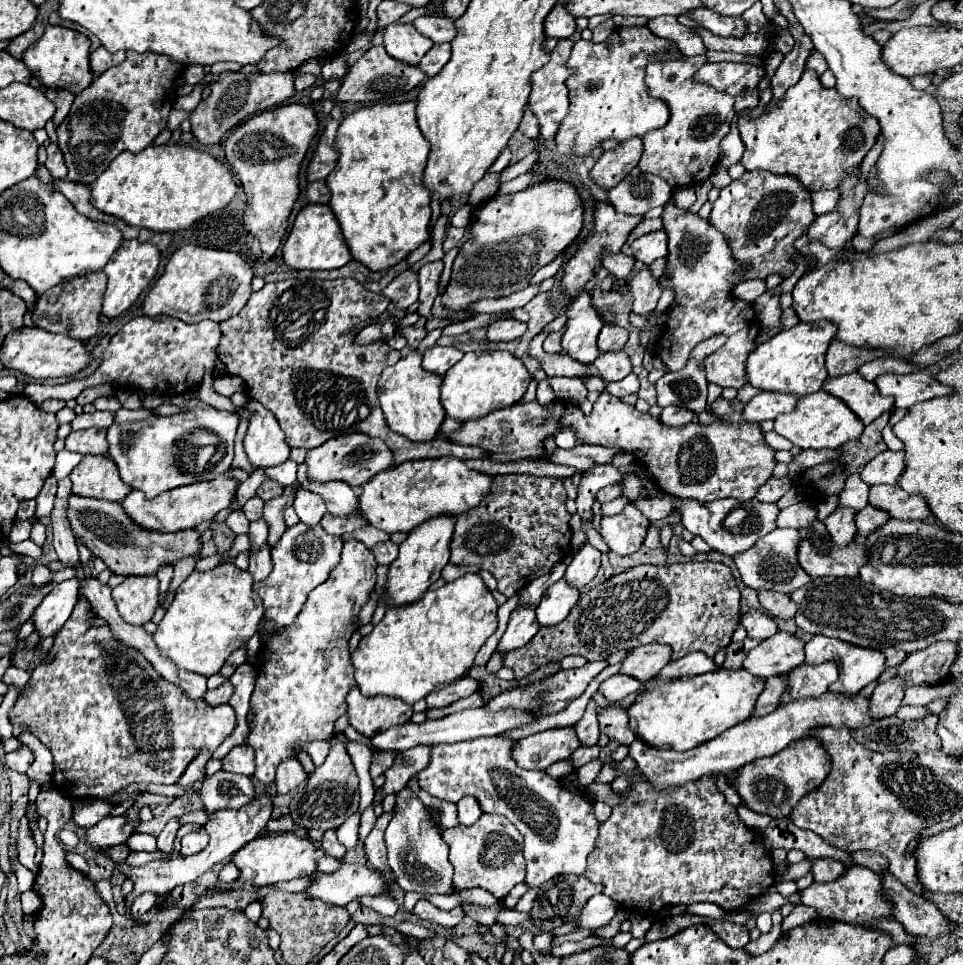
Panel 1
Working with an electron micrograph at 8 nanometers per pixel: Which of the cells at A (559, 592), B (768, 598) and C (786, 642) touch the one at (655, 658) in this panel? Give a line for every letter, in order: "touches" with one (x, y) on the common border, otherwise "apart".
A: apart
B: apart
C: apart

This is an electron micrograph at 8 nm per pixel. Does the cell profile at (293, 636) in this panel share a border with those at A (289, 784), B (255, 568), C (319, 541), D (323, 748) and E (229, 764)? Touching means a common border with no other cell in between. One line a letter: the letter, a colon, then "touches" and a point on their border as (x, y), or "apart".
A: touches (278, 765)
B: apart
C: touches (308, 595)
D: touches (308, 741)
E: touches (253, 757)

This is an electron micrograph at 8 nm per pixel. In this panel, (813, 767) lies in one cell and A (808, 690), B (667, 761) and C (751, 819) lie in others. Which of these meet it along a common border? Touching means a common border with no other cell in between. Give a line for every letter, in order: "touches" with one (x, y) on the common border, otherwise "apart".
A: apart
B: touches (776, 753)
C: touches (757, 812)

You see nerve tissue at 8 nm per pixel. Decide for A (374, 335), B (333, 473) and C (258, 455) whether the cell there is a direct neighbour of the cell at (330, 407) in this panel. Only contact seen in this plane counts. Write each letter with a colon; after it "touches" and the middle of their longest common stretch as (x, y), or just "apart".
A: touches (368, 343)
B: touches (361, 433)
C: touches (276, 420)

